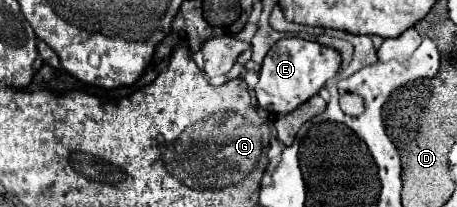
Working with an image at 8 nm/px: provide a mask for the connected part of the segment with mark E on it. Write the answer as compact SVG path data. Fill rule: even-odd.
M301 38L279 40L267 52L259 72L259 82L254 88L259 108L273 114L287 114L295 110L299 104L315 96L325 86L325 82L337 74L339 64L341 64L341 54L331 46L321 46L317 42Z

